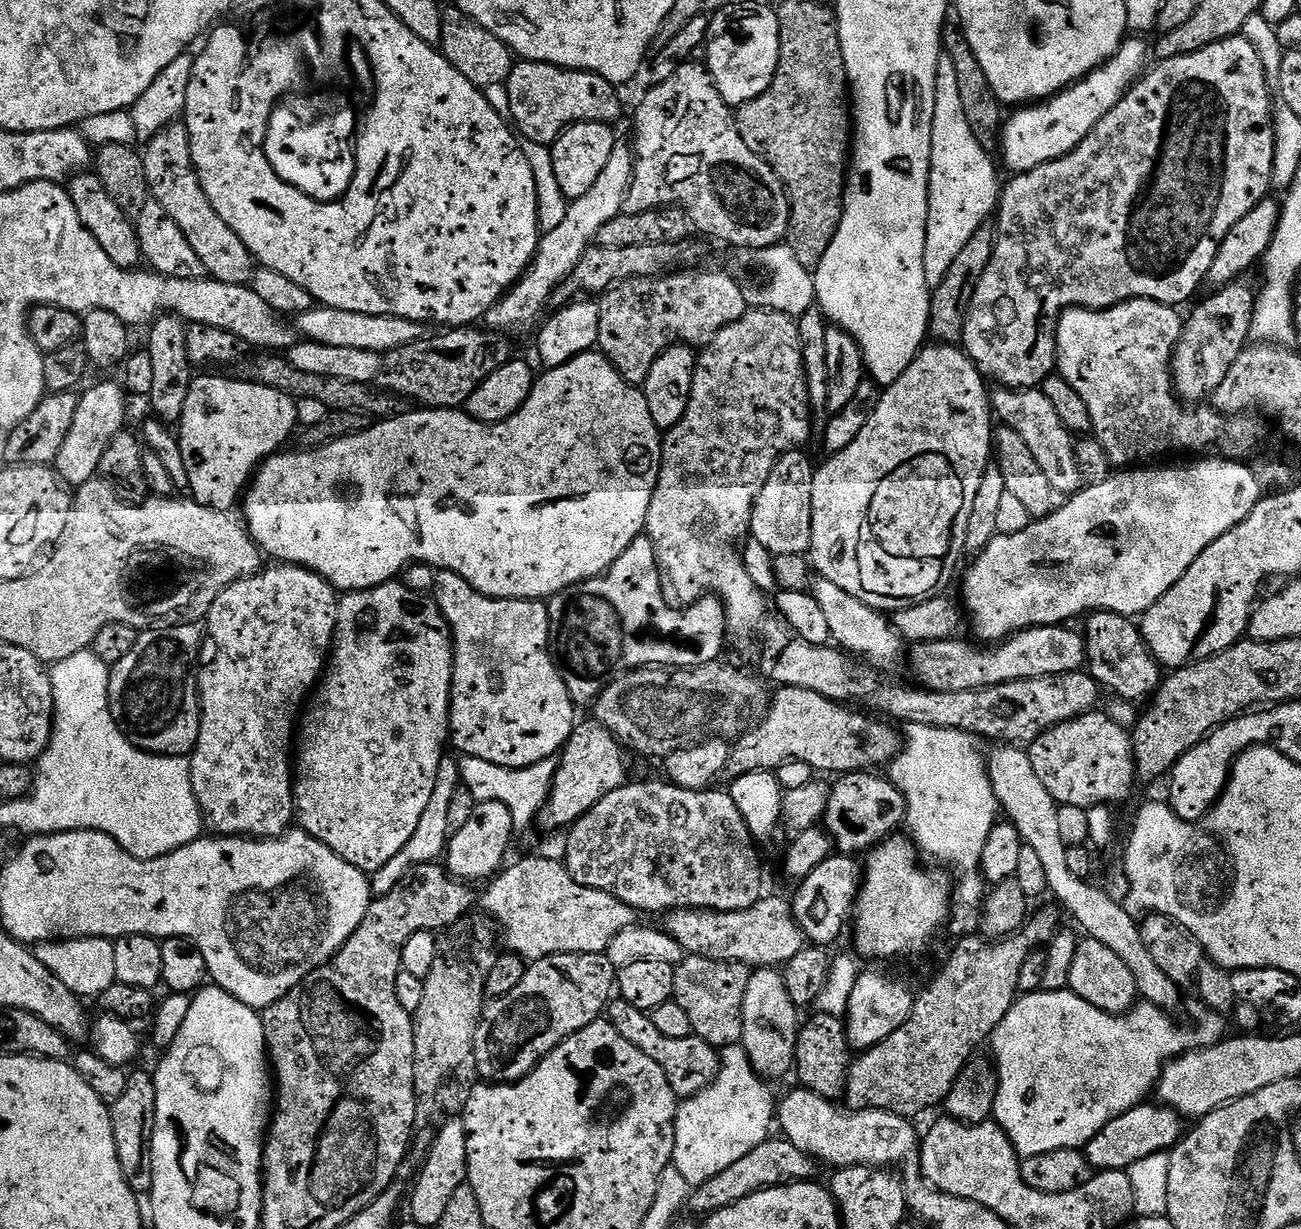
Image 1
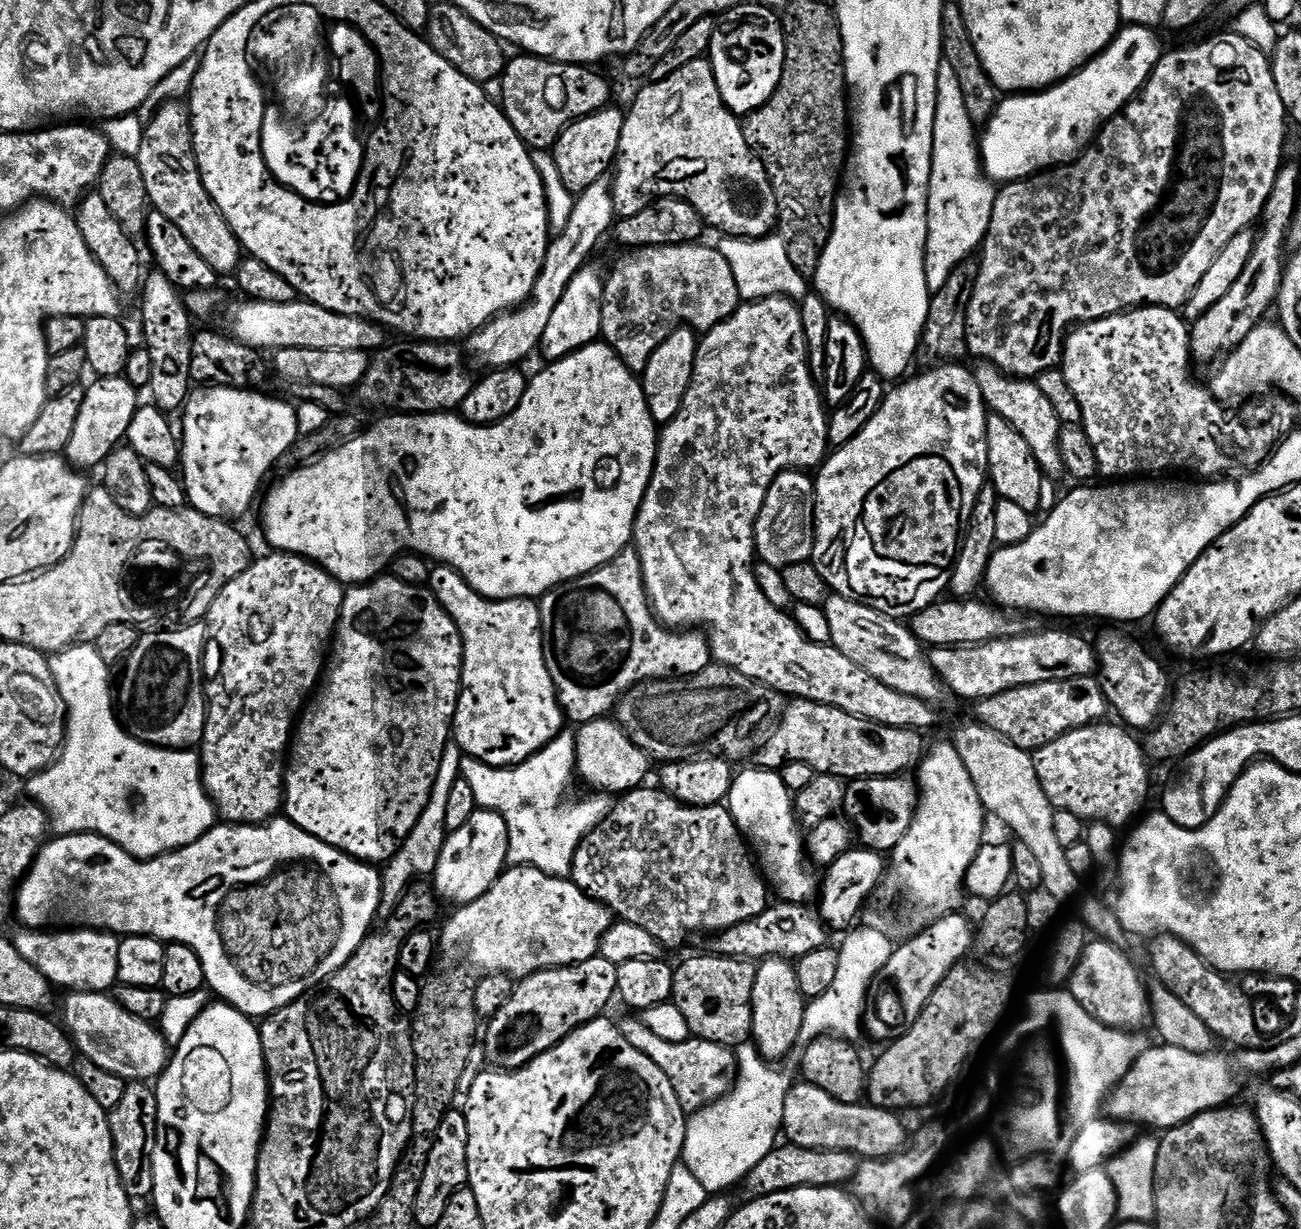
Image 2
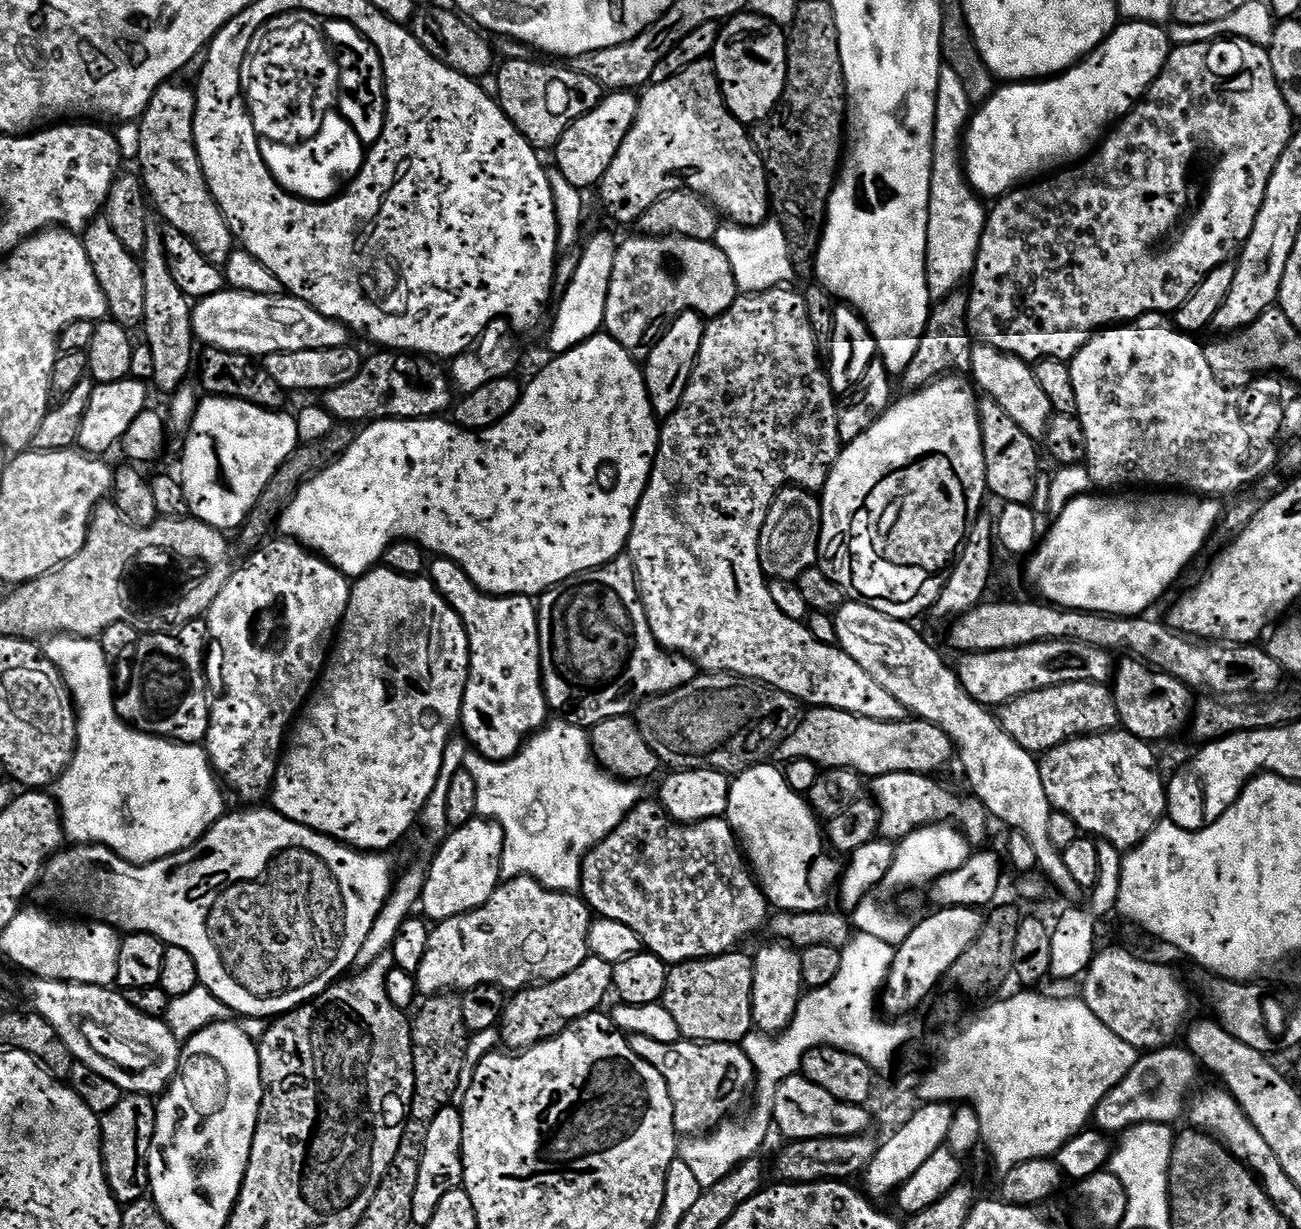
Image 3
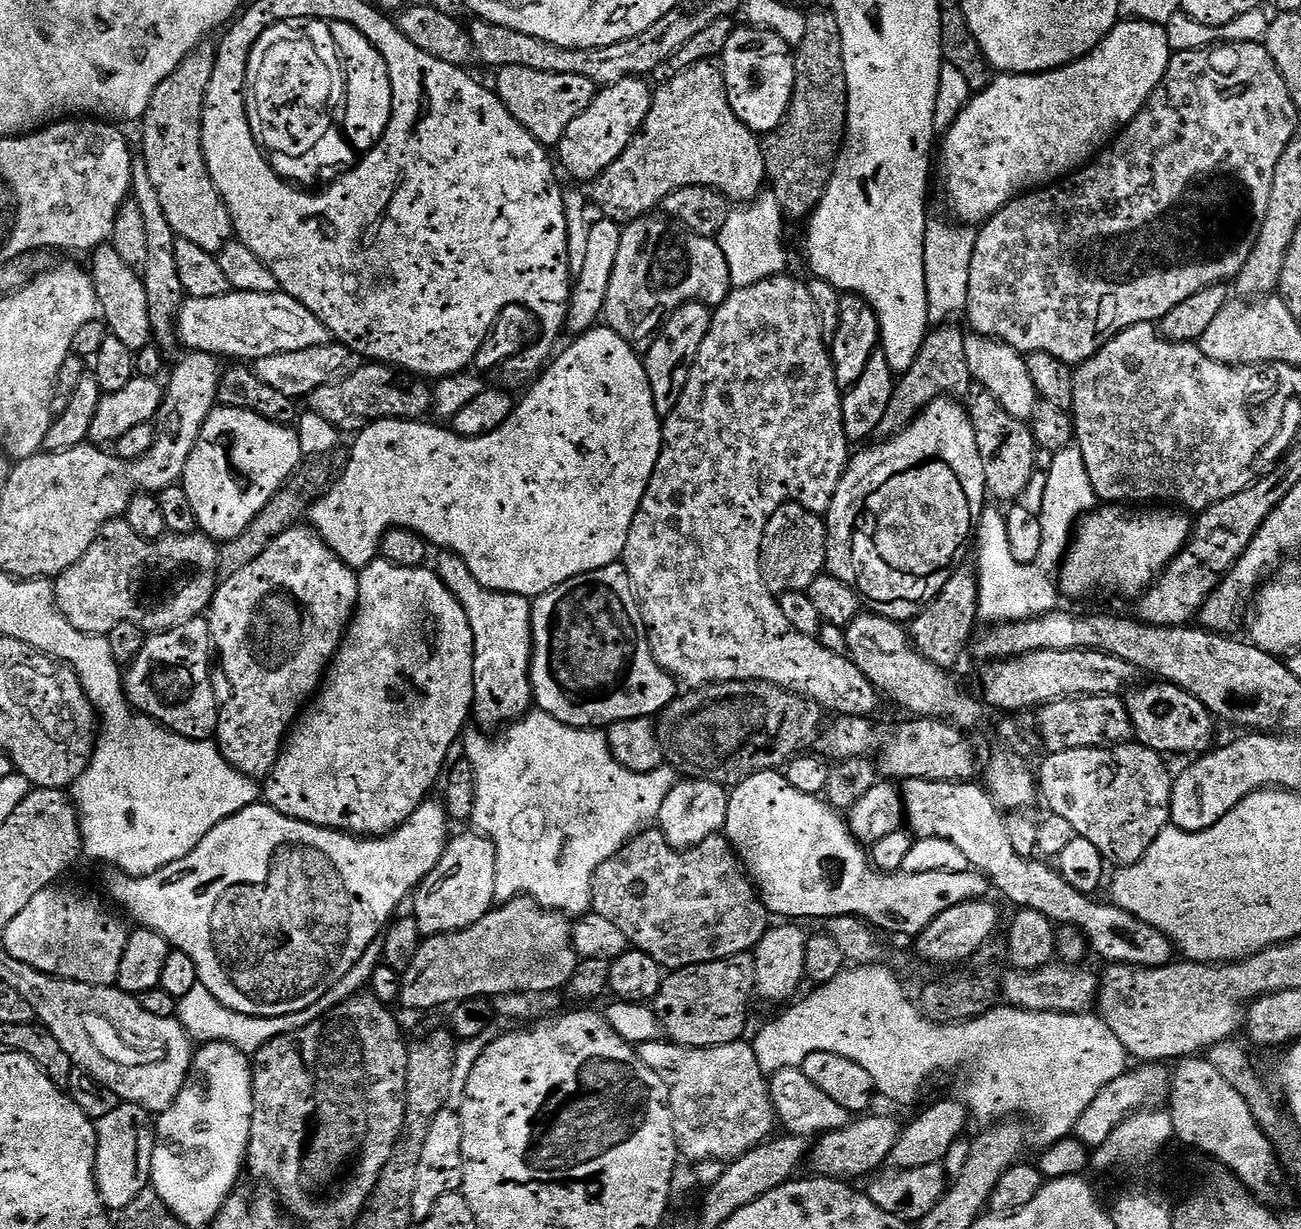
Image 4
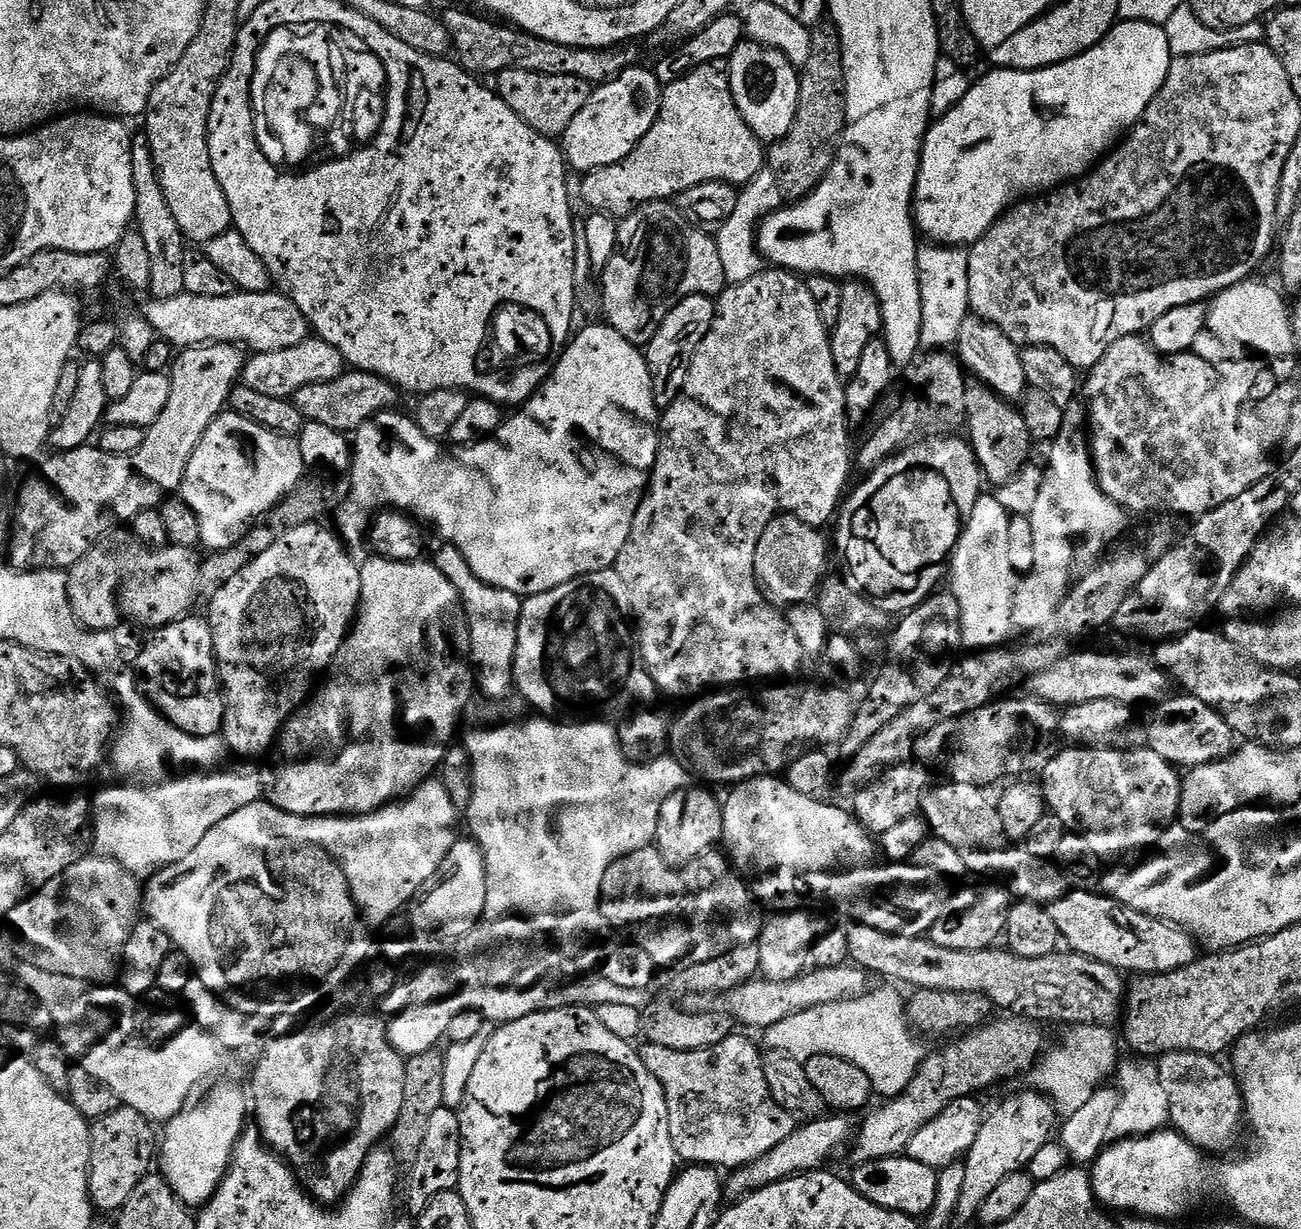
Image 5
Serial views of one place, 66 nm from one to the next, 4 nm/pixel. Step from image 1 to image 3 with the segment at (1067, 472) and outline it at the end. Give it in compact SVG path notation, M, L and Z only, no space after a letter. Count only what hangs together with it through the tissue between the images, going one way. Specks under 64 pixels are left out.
M977 343L972 350L970 380L985 397L1002 406L1030 439L1035 442L1043 441L1044 431L1048 429L1048 420L1054 413L1050 406L1050 398L1046 398L1042 386L1038 386L1038 378L1029 361L1019 360L1016 356L994 350L988 344Z

